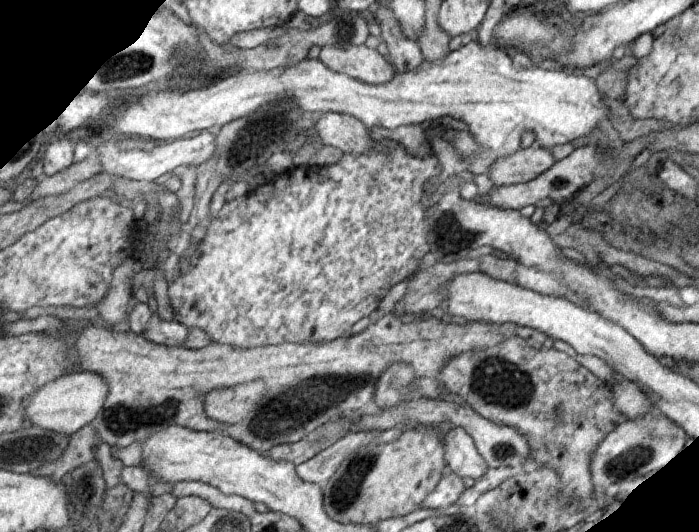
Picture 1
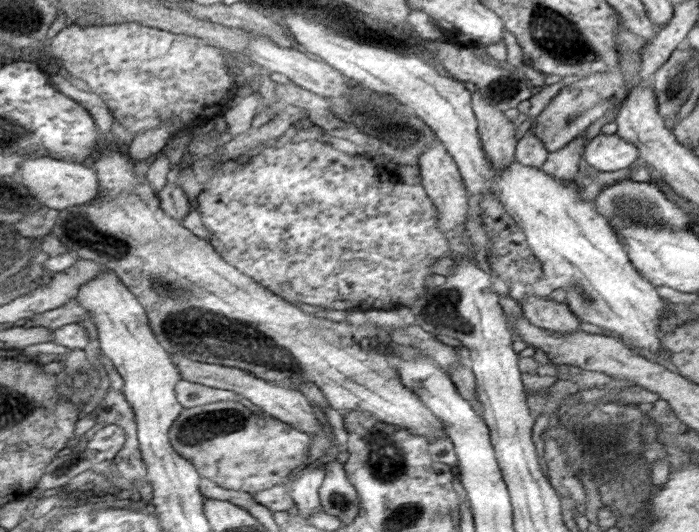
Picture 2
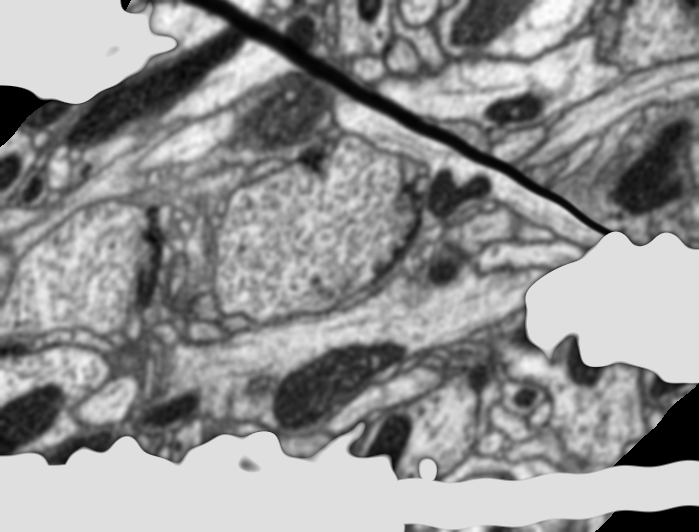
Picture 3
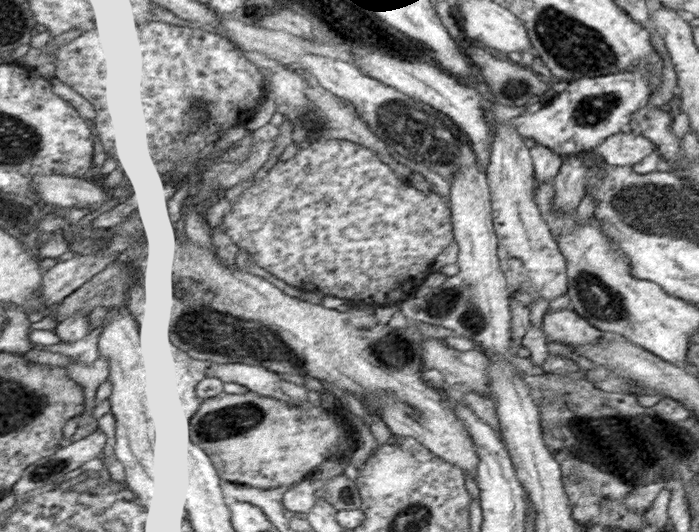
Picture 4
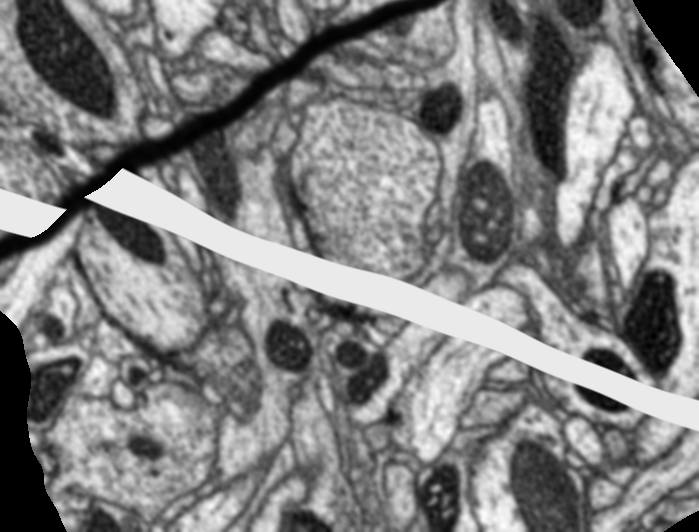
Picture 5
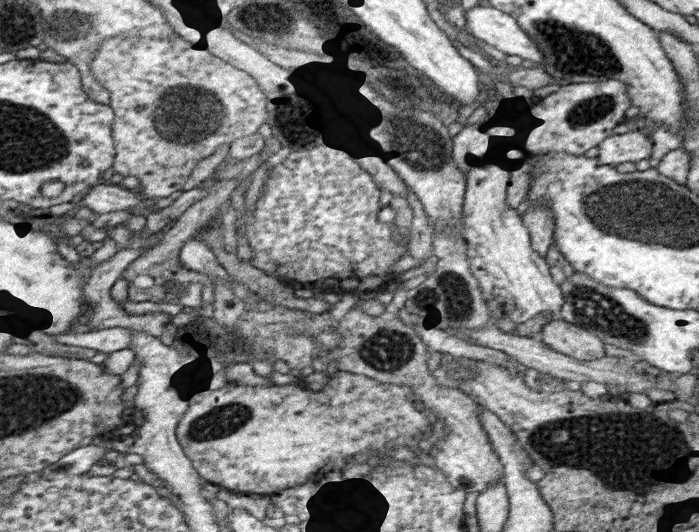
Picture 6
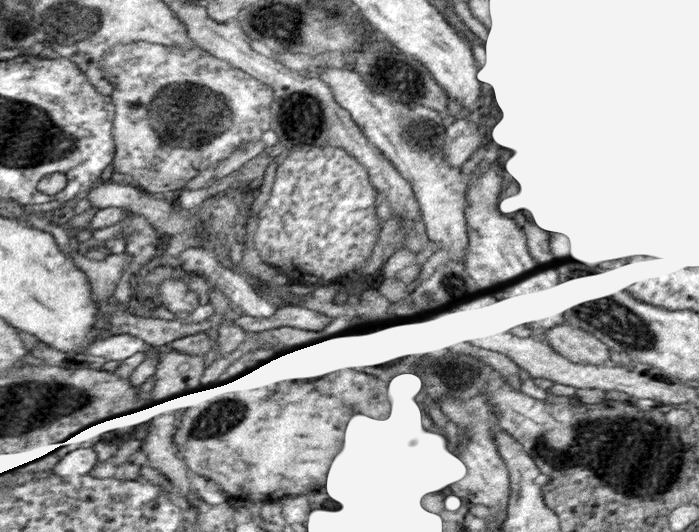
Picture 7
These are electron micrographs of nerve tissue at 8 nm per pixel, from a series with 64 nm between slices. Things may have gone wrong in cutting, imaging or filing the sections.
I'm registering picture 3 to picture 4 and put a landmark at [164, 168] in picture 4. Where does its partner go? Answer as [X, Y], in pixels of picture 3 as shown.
[152, 329]

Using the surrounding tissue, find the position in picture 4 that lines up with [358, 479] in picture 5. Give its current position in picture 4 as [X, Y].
[543, 364]

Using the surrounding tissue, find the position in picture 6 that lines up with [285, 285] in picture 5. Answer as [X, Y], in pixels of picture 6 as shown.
[334, 321]

